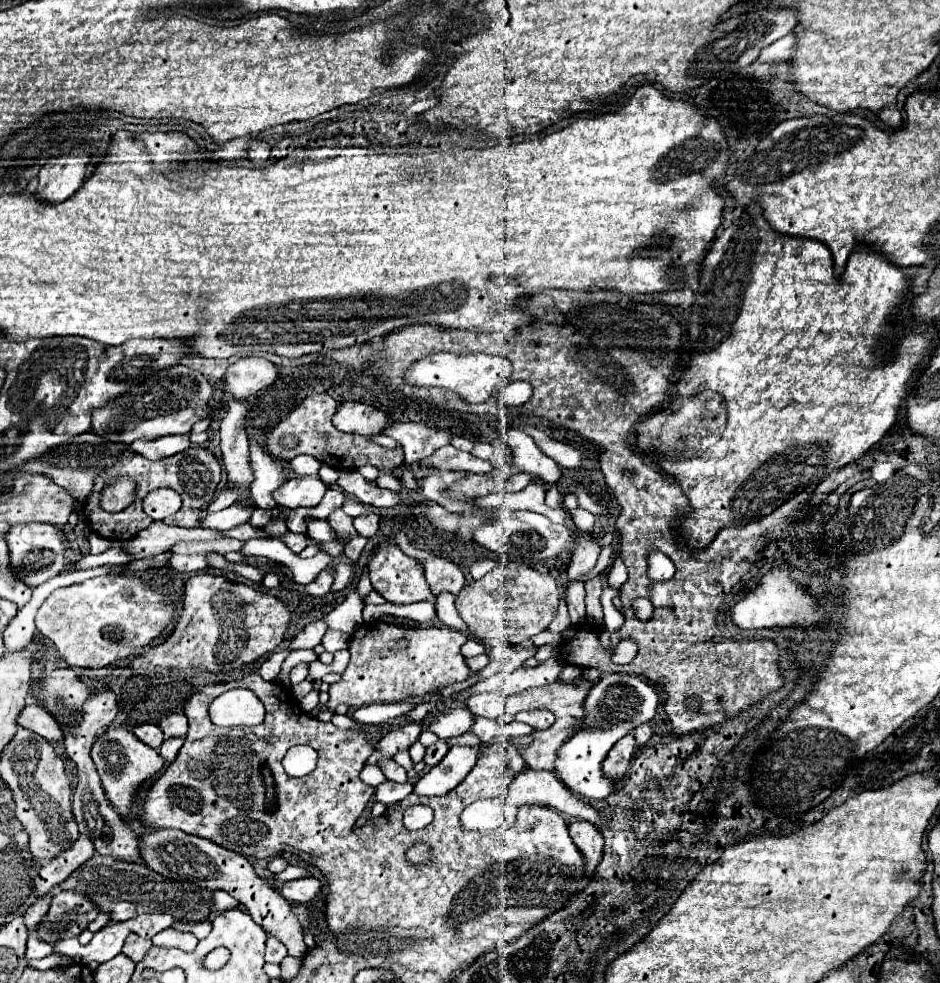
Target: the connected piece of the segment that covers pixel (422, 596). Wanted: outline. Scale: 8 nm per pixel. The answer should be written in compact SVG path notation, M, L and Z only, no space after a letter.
M378 543L372 549L370 561L368 561L368 573L370 573L372 587L390 603L410 605L416 601L434 601L434 595L424 579L422 565L416 559L404 555L396 543L386 543L386 545Z

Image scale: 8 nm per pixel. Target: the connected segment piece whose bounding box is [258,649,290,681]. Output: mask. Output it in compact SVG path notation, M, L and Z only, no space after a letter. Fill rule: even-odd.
M276 651L276 653L272 653L264 663L262 663L262 667L260 667L260 677L264 679L264 681L274 681L276 679L276 675L280 673L280 665L284 663L284 659L290 655L290 651Z

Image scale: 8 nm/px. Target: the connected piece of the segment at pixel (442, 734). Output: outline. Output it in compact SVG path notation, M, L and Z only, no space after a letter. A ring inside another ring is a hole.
M458 707L458 709L452 709L450 713L440 715L436 721L432 721L428 731L436 733L440 741L448 741L452 737L458 737L458 735L470 731L472 723L474 721L472 721L470 711L464 707Z

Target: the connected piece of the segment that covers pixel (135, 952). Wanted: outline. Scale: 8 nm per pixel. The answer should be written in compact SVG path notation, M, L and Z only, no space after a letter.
M130 933L130 935L126 937L126 943L124 943L124 947L122 947L122 953L128 955L128 957L136 963L136 961L140 961L140 959L146 955L146 951L148 951L150 947L152 947L152 941L150 941L150 939L142 939L140 935Z

